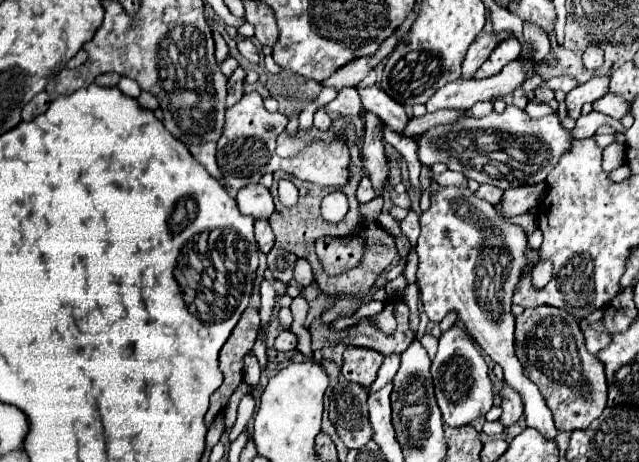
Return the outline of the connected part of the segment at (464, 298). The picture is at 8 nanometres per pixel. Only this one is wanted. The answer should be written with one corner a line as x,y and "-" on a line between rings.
437,187
429,193
429,199
429,211
419,217
421,235
417,241
417,285
427,317
439,323
447,313
455,311
465,333
503,367
505,381
521,393
527,427
555,441
557,429
553,425
553,415
541,391
537,391
537,385
525,379
513,345
513,293
527,267
539,261
539,251
529,245
523,227
509,223
491,203
475,197
469,189

